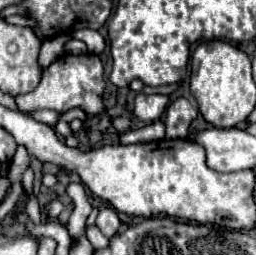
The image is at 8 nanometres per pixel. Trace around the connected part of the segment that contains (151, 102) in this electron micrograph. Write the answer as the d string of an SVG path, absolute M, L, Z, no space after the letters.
M138 93L136 101L134 101L134 115L144 121L144 123L152 123L158 121L168 105L168 95L144 95Z

